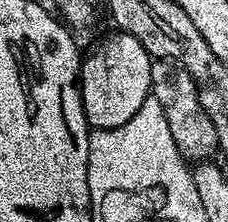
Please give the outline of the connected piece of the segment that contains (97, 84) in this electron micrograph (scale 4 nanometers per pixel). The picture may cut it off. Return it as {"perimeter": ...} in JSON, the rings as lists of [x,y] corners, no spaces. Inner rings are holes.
{"perimeter":[[[113,31],[86,59],[79,69],[79,90],[85,118],[93,129],[111,130],[120,127],[136,114],[148,98],[151,86],[151,64],[153,59],[140,40],[130,33]]]}

